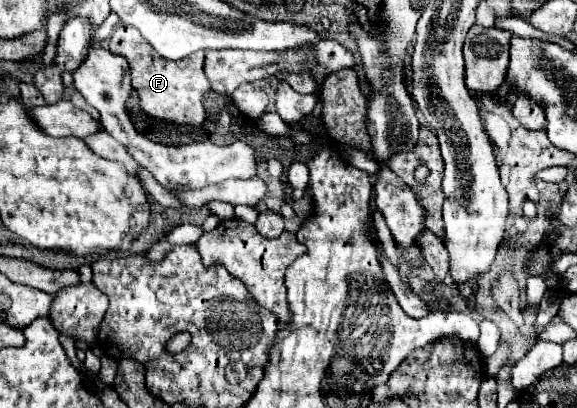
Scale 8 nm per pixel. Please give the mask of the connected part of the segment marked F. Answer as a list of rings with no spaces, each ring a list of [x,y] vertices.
[[[120,25],[112,33],[110,51],[128,59],[132,87],[138,91],[140,107],[150,117],[178,125],[202,125],[202,121],[206,119],[202,99],[204,93],[210,89],[210,83],[202,71],[204,51],[192,53],[180,61],[168,61],[164,57],[158,57],[154,47],[134,27],[126,27],[126,25]]]

